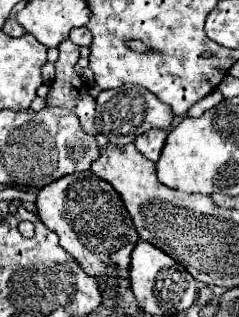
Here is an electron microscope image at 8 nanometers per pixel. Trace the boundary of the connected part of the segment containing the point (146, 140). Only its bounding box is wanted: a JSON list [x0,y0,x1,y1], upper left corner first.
[136,131,166,161]

